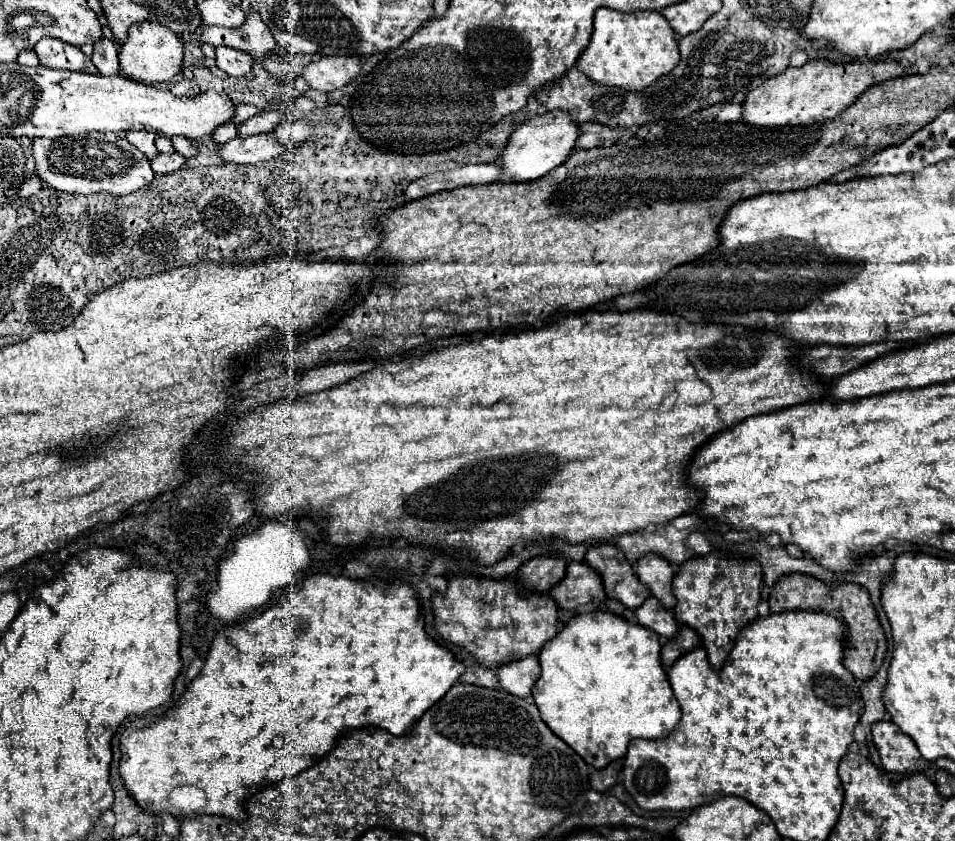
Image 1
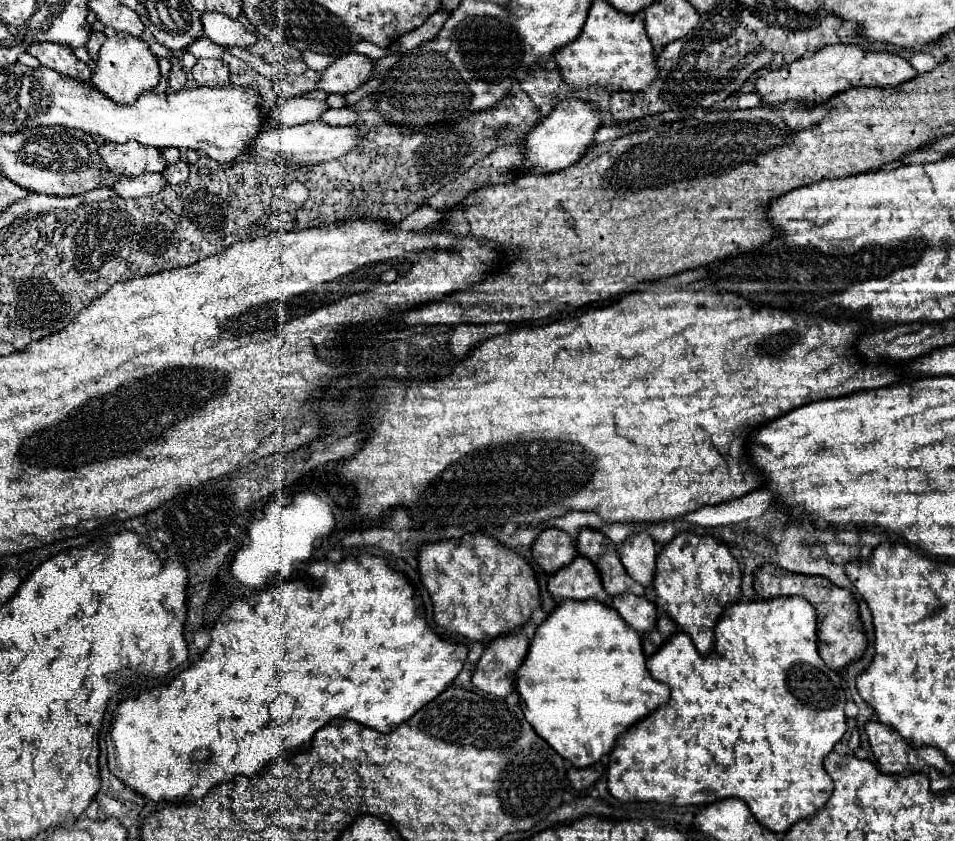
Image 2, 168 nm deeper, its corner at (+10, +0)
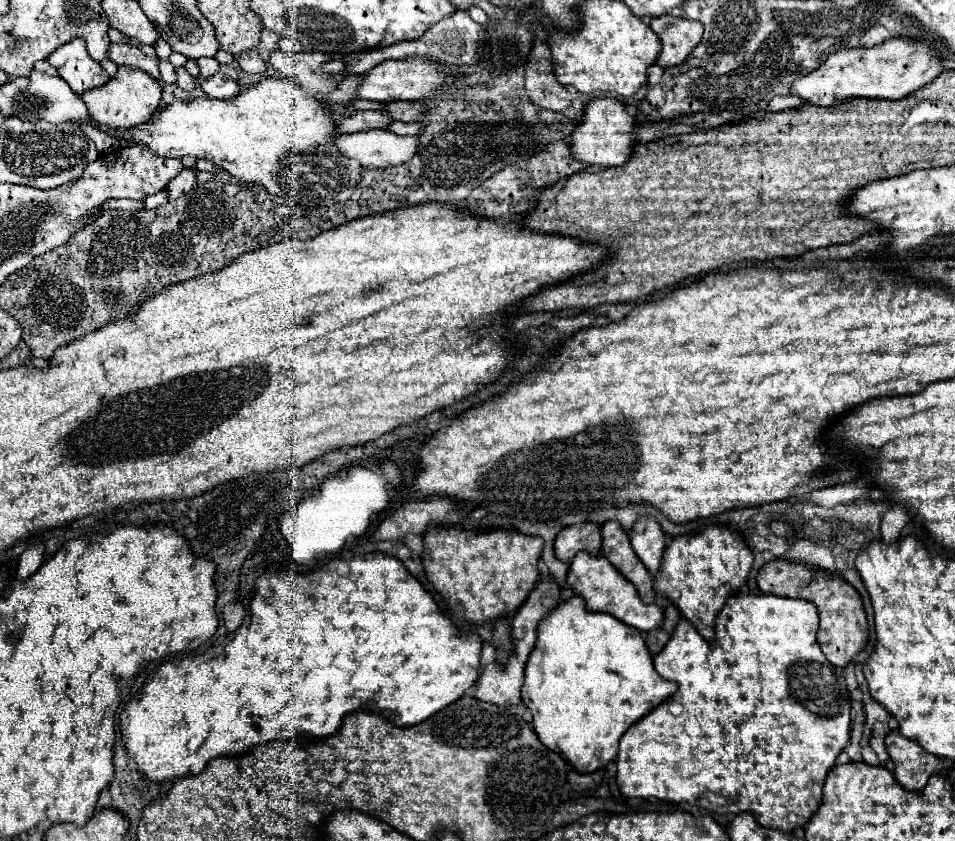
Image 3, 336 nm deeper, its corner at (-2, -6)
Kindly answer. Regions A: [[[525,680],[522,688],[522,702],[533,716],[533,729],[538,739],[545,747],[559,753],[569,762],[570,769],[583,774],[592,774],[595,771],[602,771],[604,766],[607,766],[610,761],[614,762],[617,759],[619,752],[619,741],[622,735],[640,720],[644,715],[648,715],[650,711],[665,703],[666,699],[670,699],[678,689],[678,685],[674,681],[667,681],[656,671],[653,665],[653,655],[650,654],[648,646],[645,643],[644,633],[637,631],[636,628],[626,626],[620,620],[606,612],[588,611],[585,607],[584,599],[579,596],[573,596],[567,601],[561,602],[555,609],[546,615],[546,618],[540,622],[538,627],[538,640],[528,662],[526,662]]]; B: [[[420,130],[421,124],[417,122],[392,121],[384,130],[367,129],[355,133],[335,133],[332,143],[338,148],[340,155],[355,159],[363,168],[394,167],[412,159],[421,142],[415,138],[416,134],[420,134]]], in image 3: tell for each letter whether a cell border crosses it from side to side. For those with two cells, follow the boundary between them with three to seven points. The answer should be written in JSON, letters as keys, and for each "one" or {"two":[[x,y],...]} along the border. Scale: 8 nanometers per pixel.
{"A":"one","B":{"two":[[386,130],[396,134],[414,136]]}}

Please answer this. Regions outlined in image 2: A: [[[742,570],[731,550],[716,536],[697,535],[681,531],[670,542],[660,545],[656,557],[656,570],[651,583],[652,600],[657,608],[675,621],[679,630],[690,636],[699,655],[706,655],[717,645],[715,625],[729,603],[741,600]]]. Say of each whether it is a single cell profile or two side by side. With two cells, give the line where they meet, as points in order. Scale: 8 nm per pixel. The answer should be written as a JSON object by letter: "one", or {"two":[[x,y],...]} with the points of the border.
{"A":"one"}

